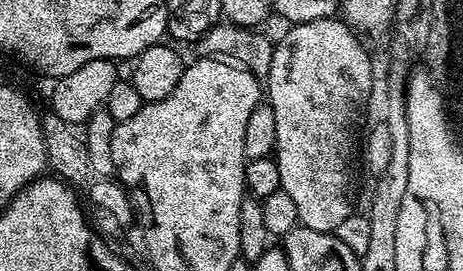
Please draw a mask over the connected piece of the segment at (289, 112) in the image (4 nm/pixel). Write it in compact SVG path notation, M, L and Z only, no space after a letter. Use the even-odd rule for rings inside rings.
M338 16L291 25L280 41L274 42L275 64L265 78L265 97L277 123L273 156L281 171L280 189L297 203L299 224L313 231L335 233L351 213L351 152L356 152L355 124L371 93L371 57L358 41L356 30Z

